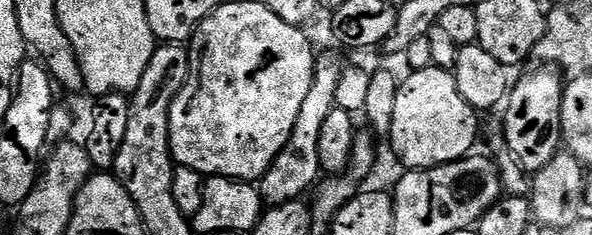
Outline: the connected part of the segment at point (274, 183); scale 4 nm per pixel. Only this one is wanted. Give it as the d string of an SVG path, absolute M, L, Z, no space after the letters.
M321 57L316 59L311 88L307 92L307 100L303 100L303 108L299 108L295 128L279 156L275 156L275 160L270 164L268 172L259 179L262 199L269 206L298 201L305 196L301 194L308 195L322 177L323 171L319 164L319 131L323 128L323 120L327 120L327 112L335 109L338 73L339 66L331 59Z

